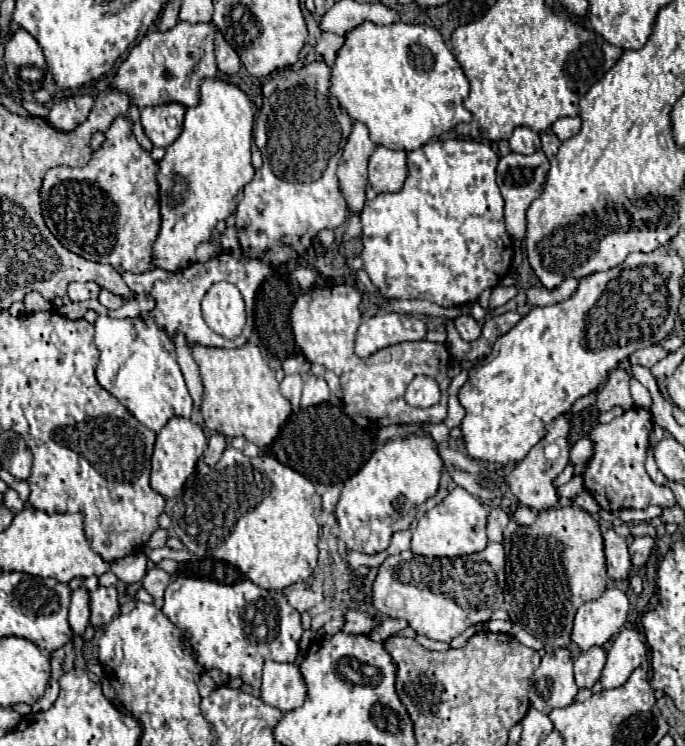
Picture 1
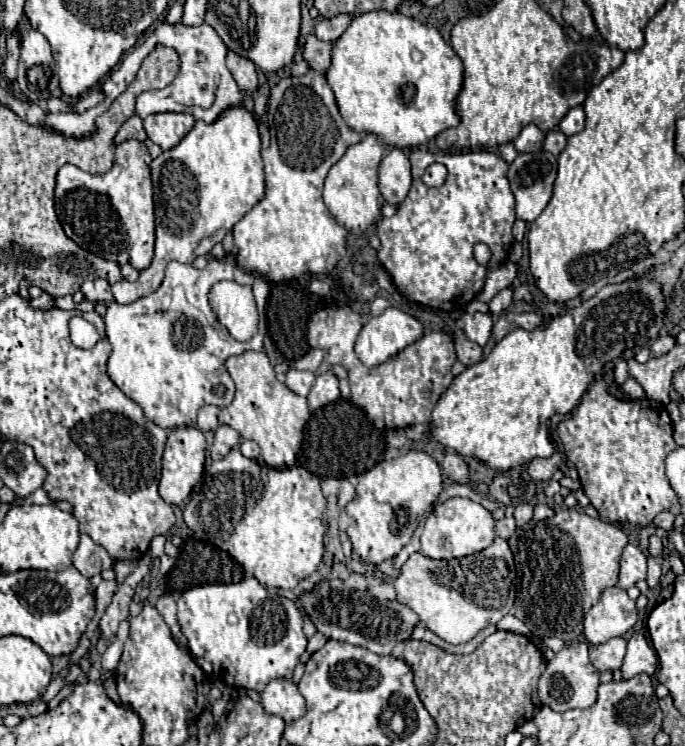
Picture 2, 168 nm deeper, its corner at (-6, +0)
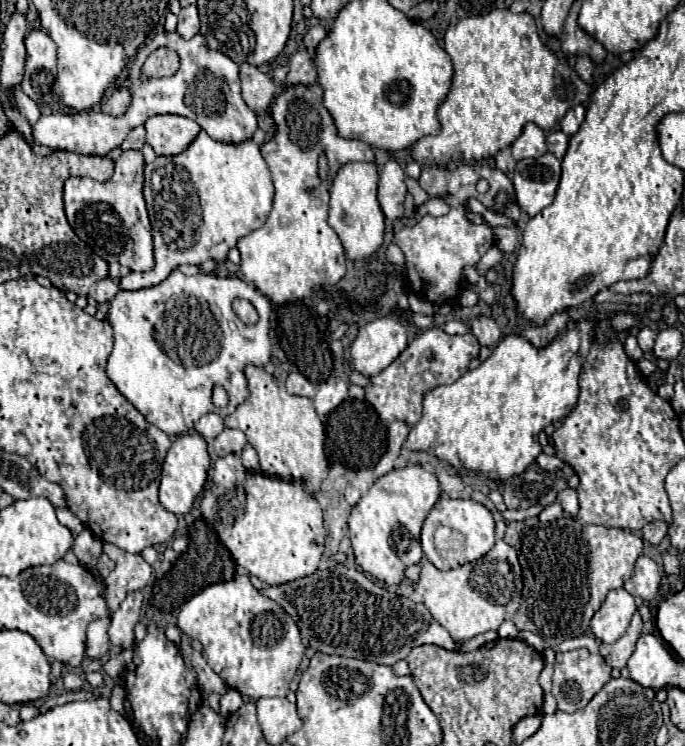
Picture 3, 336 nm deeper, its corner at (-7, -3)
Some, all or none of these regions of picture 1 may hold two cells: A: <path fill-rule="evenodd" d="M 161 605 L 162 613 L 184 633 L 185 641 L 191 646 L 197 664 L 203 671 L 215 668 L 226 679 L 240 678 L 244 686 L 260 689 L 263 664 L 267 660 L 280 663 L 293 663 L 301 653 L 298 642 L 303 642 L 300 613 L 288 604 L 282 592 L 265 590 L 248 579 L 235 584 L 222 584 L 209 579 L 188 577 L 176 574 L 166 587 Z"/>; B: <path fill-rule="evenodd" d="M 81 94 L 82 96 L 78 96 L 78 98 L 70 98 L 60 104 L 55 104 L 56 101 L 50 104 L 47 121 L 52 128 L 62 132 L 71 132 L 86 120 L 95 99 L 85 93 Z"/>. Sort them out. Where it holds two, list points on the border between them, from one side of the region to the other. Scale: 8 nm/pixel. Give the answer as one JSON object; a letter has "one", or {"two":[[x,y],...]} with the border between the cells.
{"A":"one","B":"one"}

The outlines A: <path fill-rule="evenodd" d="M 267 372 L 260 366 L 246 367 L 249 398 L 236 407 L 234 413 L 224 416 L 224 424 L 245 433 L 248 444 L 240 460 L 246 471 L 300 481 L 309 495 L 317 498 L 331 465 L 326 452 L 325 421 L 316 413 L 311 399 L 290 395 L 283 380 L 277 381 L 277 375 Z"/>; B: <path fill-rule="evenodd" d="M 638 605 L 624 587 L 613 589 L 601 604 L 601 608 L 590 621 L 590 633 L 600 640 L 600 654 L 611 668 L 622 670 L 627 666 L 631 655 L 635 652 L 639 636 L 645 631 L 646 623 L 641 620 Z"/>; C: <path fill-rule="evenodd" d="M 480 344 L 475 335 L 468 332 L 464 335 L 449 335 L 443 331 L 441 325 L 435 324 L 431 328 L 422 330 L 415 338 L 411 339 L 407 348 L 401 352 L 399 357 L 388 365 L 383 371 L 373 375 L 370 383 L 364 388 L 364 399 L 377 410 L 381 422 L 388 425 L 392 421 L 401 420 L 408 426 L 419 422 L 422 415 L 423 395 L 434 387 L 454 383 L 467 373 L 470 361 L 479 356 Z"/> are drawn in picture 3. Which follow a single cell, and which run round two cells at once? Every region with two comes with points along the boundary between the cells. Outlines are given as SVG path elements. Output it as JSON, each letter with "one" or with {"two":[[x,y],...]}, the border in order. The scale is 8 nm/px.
{"A":{"two":[[248,444],[256,452],[259,467],[262,471]]},"B":{"two":[[637,609],[631,615],[625,632],[613,642],[600,642]]},"C":"one"}

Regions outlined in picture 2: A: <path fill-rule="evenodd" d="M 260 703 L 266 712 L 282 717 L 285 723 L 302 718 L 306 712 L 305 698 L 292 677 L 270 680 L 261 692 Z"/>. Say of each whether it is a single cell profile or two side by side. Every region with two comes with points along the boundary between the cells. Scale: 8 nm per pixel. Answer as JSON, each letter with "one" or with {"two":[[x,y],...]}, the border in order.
{"A":"one"}

